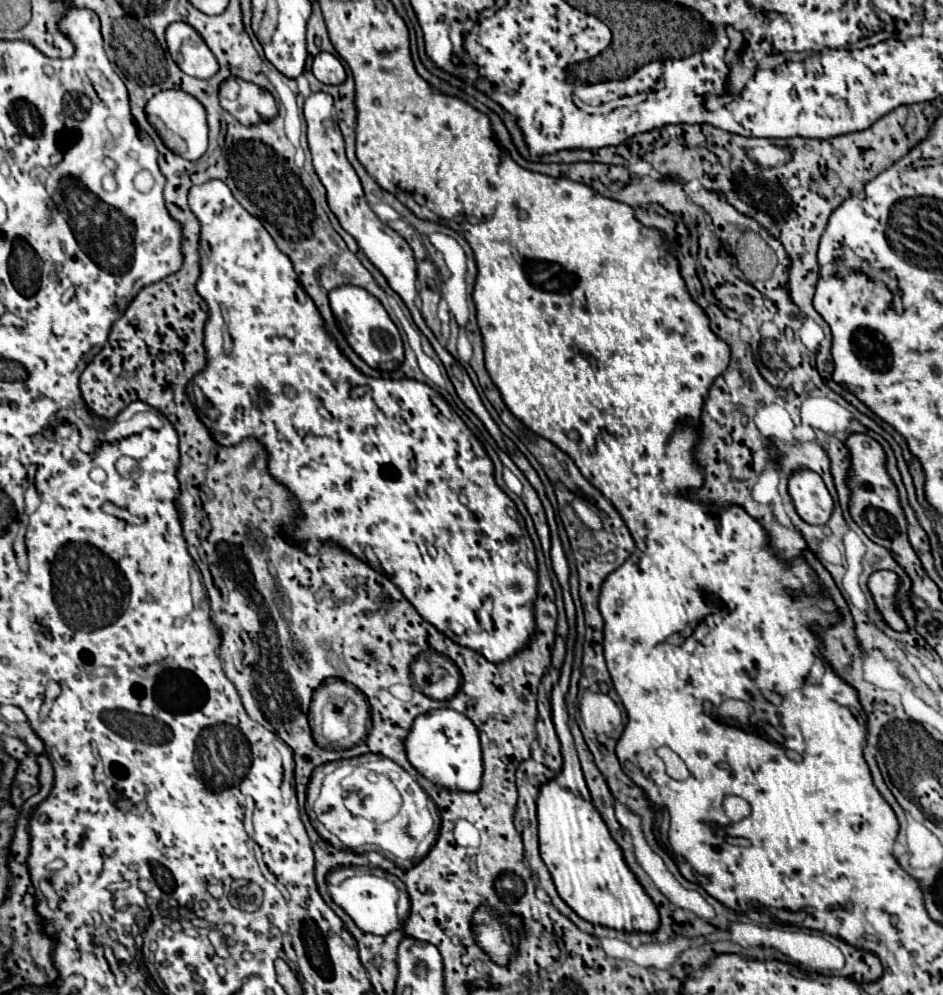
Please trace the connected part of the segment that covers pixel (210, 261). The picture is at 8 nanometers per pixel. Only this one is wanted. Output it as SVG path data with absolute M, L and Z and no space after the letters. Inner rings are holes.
M211 179L203 185L191 187L189 191L189 207L195 213L195 217L201 223L201 239L199 239L199 259L201 259L201 275L199 281L195 285L197 293L201 297L217 297L223 301L235 299L235 309L231 305L231 309L227 309L225 313L211 313L209 321L215 321L219 327L213 329L213 325L207 325L205 329L205 337L203 337L203 347L205 347L205 355L207 355L207 365L205 371L199 371L191 383L189 383L189 399L199 415L199 419L207 425L211 436L220 445L231 447L231 445L239 445L243 439L253 437L257 439L263 449L267 451L267 471L271 473L271 477L275 481L279 481L283 487L287 487L287 491L293 495L295 503L299 505L299 513L293 525L285 525L289 527L299 543L307 543L307 541L321 541L321 543L335 543L341 549L347 549L347 553L361 553L363 545L369 545L373 549L373 553L379 559L379 565L383 569L383 573L401 589L401 593L407 597L407 601L417 609L417 613L431 625L435 625L435 629L439 629L445 637L451 637L451 641L455 641L457 645L463 645L467 649L475 649L479 655L483 655L487 661L491 663L503 663L511 657L515 657L515 653L519 653L521 649L525 649L531 641L531 637L535 635L535 613L533 613L533 603L537 597L537 575L535 571L531 571L529 567L525 567L517 553L519 553L519 539L523 537L523 529L519 525L517 519L513 519L507 513L507 507L511 505L511 499L497 487L495 479L493 479L493 463L489 457L477 457L471 449L469 443L469 429L465 427L465 423L449 409L449 405L441 399L439 393L435 393L429 385L419 383L415 379L371 379L365 377L363 373L359 373L337 349L333 337L325 331L323 321L311 301L311 297L303 291L301 283L297 281L297 273L289 261L287 255L283 255L277 245L273 243L273 239L269 237L269 233L263 229L263 225L251 217L231 195L229 187L219 181L219 179ZM257 387L263 387L263 395L257 391ZM355 387L367 387L367 393L361 397L351 397L351 389ZM319 407L325 407L331 415L331 419L325 419L319 415ZM411 455L415 459L415 469L411 469ZM427 543L435 547L435 557L429 553ZM485 601L491 601L491 625L489 629L483 627L483 623L477 617L477 611L483 607Z

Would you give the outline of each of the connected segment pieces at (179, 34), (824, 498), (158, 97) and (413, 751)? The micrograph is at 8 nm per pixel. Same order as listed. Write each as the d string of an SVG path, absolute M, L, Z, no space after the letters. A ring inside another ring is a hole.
M171 23L165 31L167 47L179 69L195 79L209 79L219 71L215 55L187 23Z
M799 469L789 475L789 497L797 515L811 525L827 523L833 511L833 499L823 479L811 469Z
M177 89L159 91L147 101L145 113L147 113L147 119L151 121L153 129L157 129L161 141L173 153L187 160L196 161L207 150L209 131L207 113L203 109L203 105L195 97L191 97L189 93L183 93Z
M450 708L431 710L425 715L417 715L411 725L411 733L407 733L407 741L403 741L403 747L415 771L427 777L431 783L439 785L441 789L465 793L479 791L483 775L481 743L475 725L465 715Z

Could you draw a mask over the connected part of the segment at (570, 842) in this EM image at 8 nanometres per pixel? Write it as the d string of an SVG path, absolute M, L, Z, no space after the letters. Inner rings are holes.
M537 809L539 849L559 897L585 921L627 933L655 933L659 913L627 867L597 809Z

